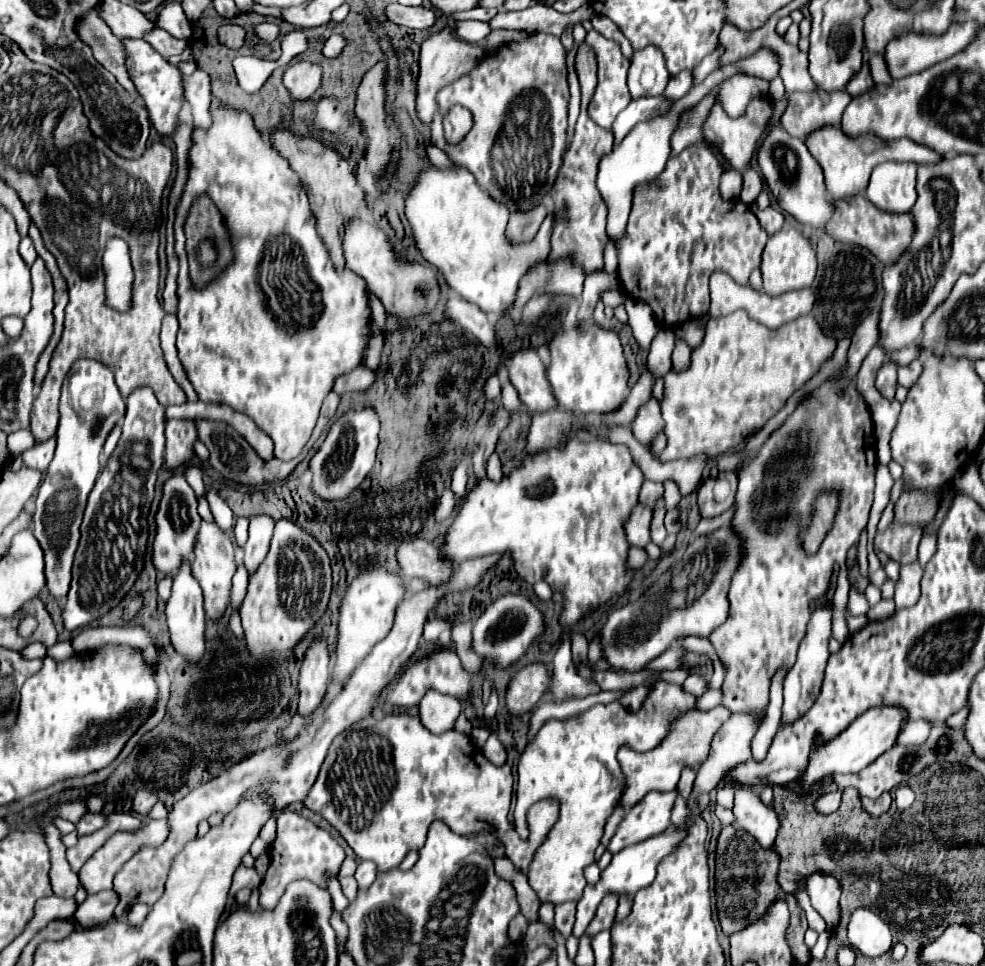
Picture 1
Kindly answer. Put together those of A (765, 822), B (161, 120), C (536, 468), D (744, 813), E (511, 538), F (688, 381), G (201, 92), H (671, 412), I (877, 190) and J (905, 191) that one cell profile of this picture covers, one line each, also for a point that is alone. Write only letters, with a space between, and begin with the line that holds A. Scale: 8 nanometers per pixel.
A D
B
C E
F H
G
I J

